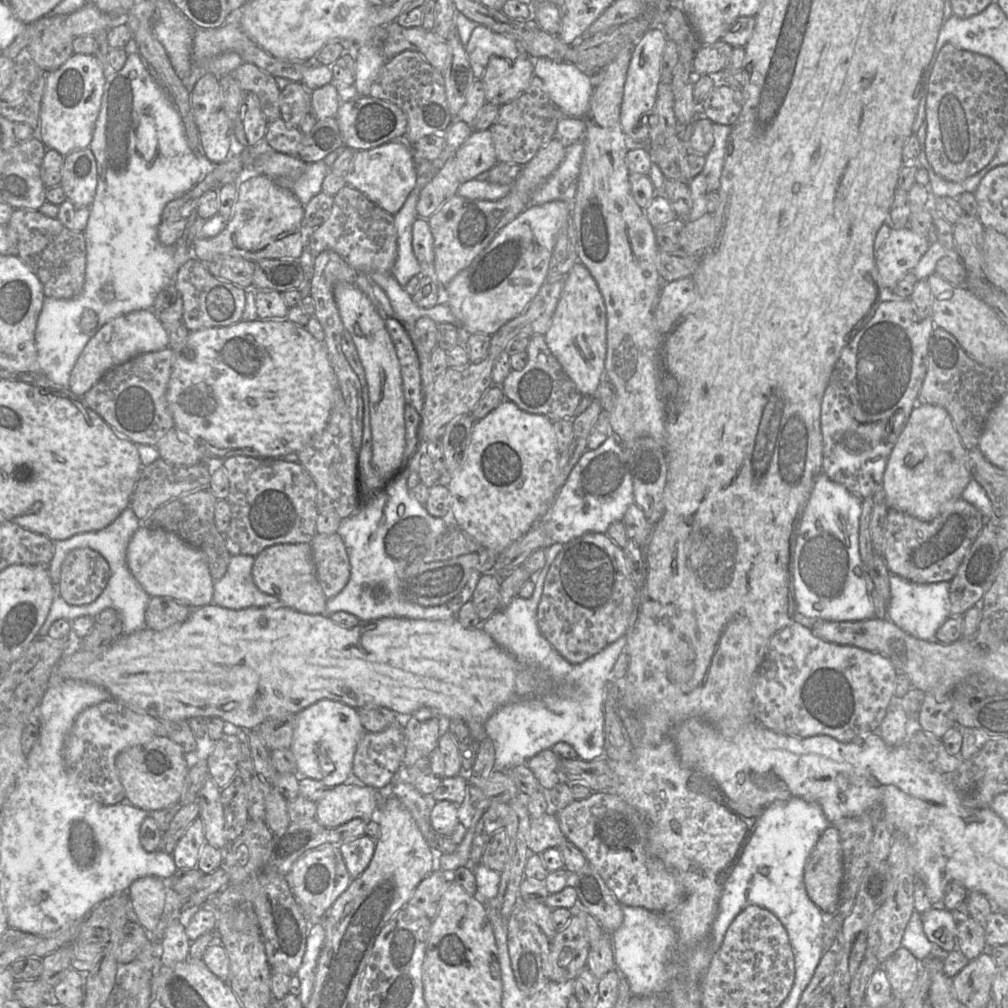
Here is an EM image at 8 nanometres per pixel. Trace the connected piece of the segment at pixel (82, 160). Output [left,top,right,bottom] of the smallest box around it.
[60,149,98,207]

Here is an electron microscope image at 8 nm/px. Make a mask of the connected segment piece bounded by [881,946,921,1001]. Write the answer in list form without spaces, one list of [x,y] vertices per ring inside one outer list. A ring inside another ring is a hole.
[[[901,946],[881,964],[894,997],[902,1001],[907,998],[918,977],[920,963],[909,950]]]

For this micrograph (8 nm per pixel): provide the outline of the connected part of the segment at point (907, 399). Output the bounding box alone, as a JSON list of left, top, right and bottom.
[821,296,934,500]

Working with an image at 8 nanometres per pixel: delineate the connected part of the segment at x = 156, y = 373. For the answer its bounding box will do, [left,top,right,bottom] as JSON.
[83,347,175,446]

